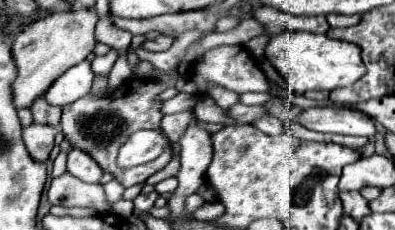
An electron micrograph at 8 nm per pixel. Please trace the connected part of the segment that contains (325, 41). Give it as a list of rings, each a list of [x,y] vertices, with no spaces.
[[[283,31],[271,37],[265,47],[265,57],[285,79],[288,89],[299,95],[305,91],[333,91],[337,87],[347,87],[365,75],[361,49],[357,45],[307,31]]]

